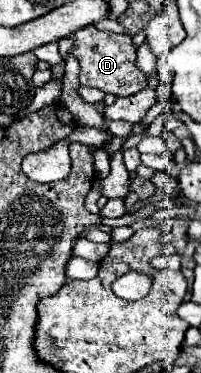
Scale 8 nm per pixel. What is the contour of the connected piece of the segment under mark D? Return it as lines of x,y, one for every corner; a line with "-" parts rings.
84,27
74,33
72,55
80,63
80,83
96,87
102,93
112,93
116,97
128,97
146,87
148,77
136,67
136,47
130,35
116,35
110,31
100,31
96,27

